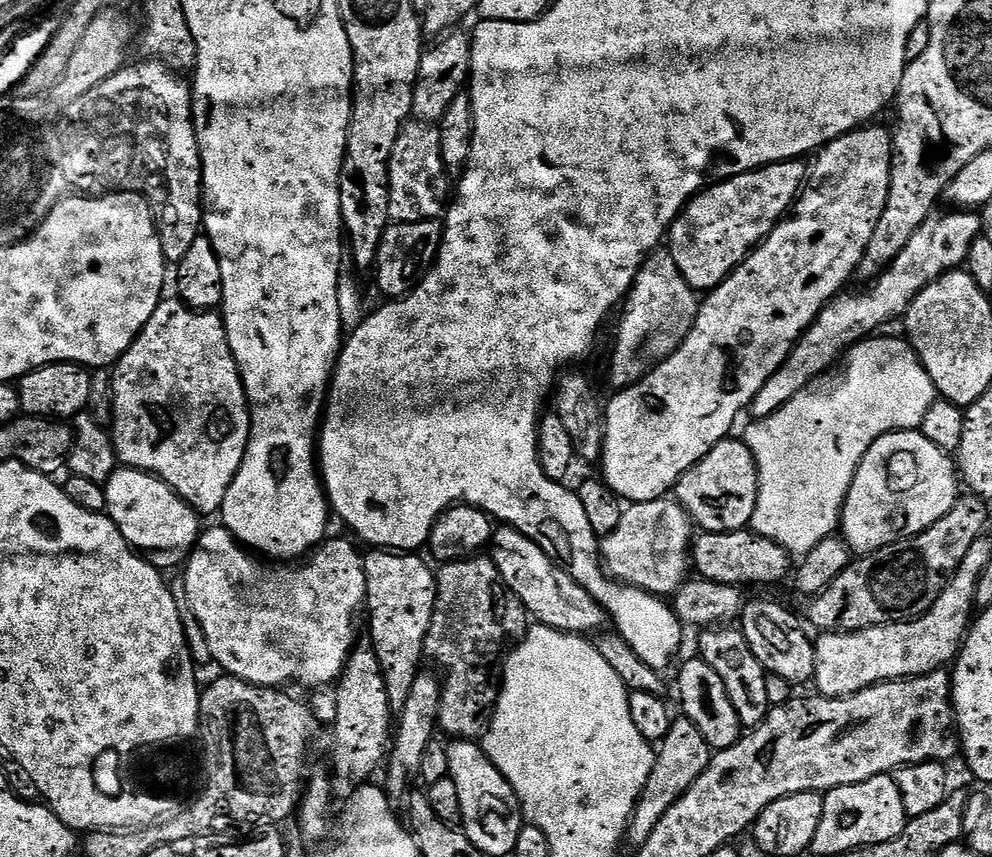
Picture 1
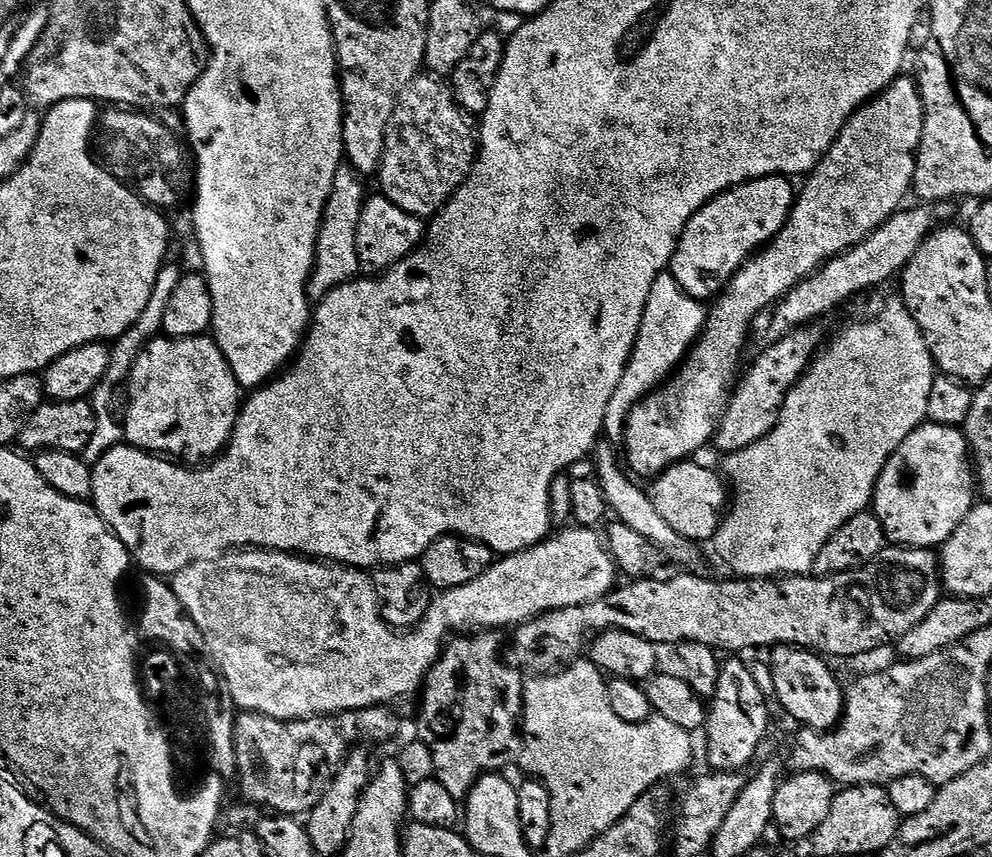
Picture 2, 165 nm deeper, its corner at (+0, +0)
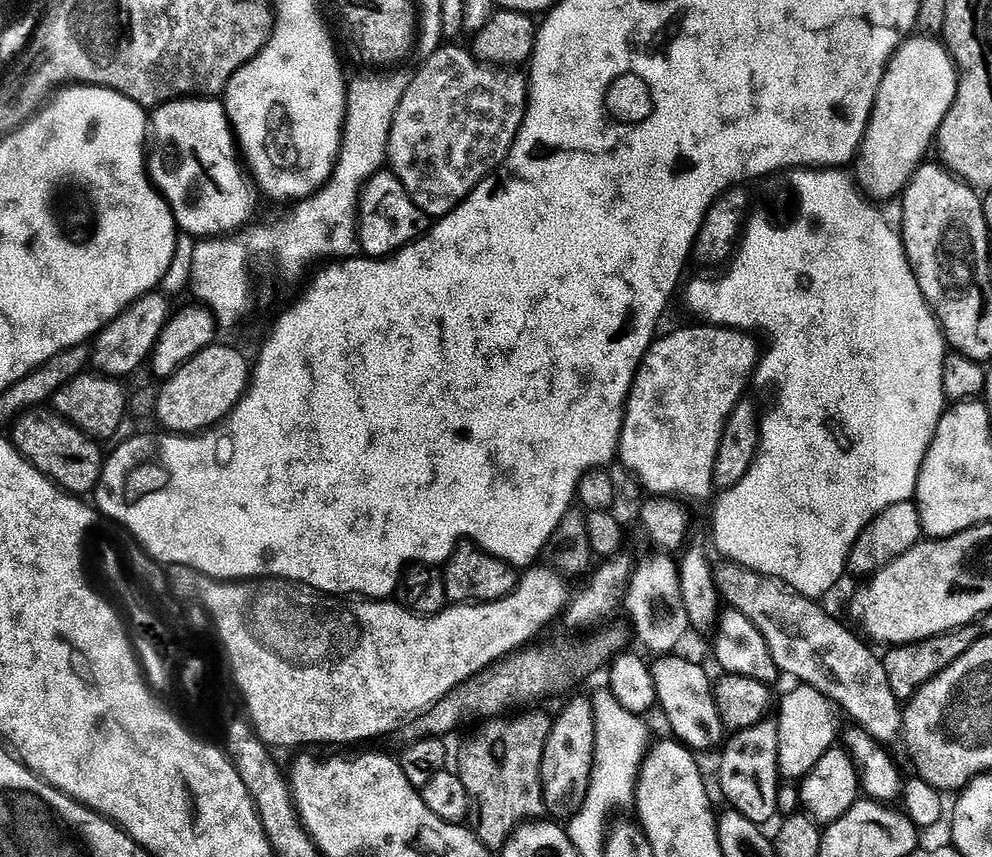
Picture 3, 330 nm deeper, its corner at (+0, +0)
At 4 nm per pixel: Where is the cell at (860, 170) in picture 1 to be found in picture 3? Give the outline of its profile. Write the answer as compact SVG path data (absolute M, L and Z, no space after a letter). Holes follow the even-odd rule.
M919 34L908 39L888 61L888 70L872 103L872 117L867 122L854 160L862 192L864 187L863 195L876 200L899 197L908 187L912 175L927 157L924 155L928 148L930 152L933 147L936 133L956 97L958 73L941 41Z

